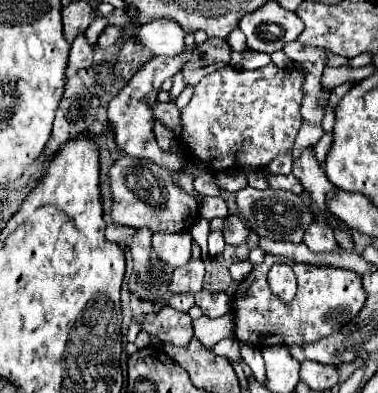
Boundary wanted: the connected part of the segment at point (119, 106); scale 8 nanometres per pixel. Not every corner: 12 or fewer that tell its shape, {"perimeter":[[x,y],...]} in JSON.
{"perimeter":[[196,47],[154,56],[110,101],[116,149],[160,167],[184,157],[156,145],[150,105]]}

